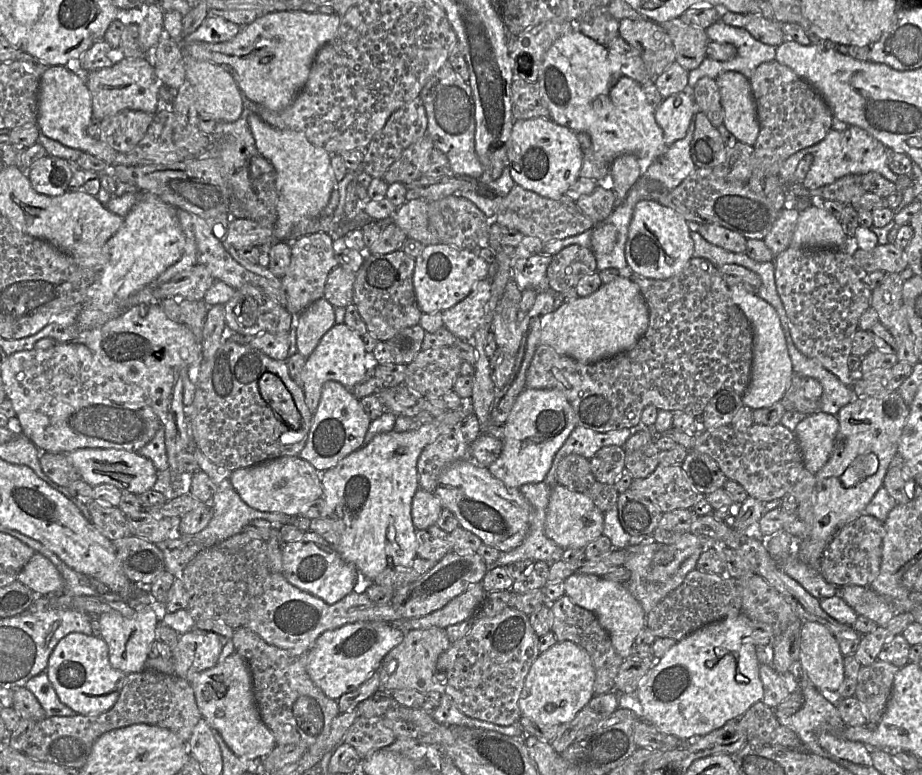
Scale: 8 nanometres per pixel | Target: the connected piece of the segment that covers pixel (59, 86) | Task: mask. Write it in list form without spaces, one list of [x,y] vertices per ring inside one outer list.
[[[51,66],[40,76],[40,87],[38,94],[38,116],[37,125],[41,133],[69,148],[80,150],[91,154],[108,165],[116,165],[117,151],[98,139],[87,135],[88,126],[94,121],[92,112],[92,101],[90,92],[86,86],[83,74],[70,72],[65,66]]]

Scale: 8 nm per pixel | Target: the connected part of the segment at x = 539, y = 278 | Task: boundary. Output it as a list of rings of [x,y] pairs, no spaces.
[[[541,253],[527,258],[518,258],[512,270],[512,278],[519,290],[532,289],[537,293],[551,290],[547,278],[547,268],[553,255]]]

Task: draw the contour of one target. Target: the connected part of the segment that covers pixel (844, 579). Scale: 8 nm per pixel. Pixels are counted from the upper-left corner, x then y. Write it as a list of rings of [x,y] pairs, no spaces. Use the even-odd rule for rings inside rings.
[[[859,515],[841,527],[825,548],[819,564],[820,574],[826,582],[837,587],[870,587],[880,572],[884,536],[885,528],[882,521],[871,515]]]

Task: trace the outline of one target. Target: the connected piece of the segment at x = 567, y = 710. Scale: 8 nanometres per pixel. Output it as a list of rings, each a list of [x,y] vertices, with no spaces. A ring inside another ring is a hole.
[[[557,641],[531,665],[518,701],[520,714],[540,724],[570,722],[595,695],[594,683],[594,666],[587,651],[574,642]]]

